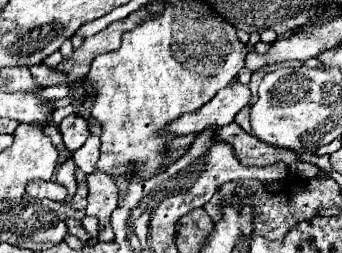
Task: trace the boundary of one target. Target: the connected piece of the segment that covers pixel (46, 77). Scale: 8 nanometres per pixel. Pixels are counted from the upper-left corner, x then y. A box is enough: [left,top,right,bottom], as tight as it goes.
[32,64,62,86]

